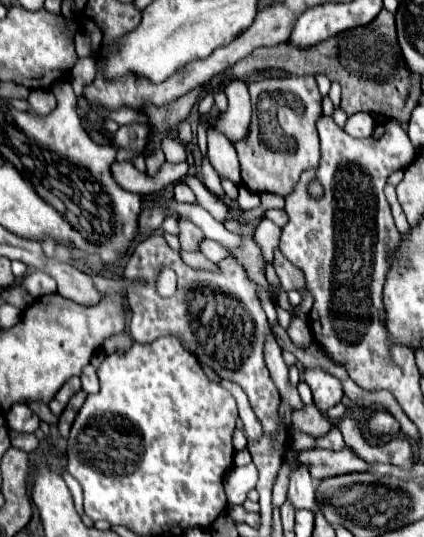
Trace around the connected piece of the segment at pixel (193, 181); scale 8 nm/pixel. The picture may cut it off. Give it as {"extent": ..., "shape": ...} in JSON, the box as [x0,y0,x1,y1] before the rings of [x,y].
{"extent":[184,174,229,222],"shape":[[[188,174],[184,178],[184,182],[190,186],[190,190],[194,192],[198,204],[206,209],[216,220],[224,222],[228,218],[229,207],[226,202],[222,202],[218,196],[210,194],[210,190],[206,190],[206,186],[202,184],[202,180],[194,174]]]}

